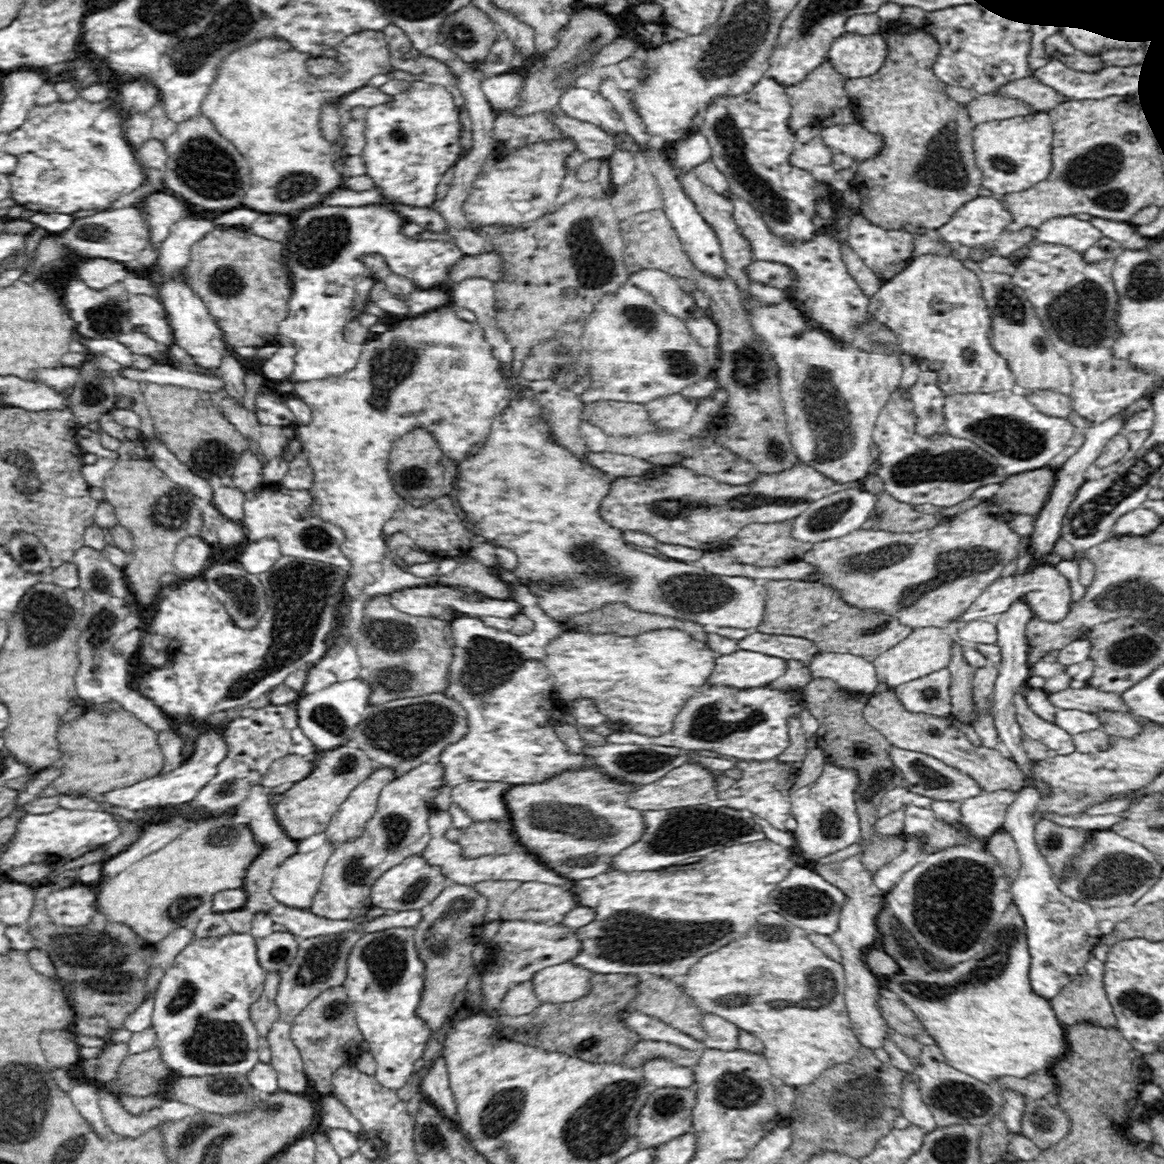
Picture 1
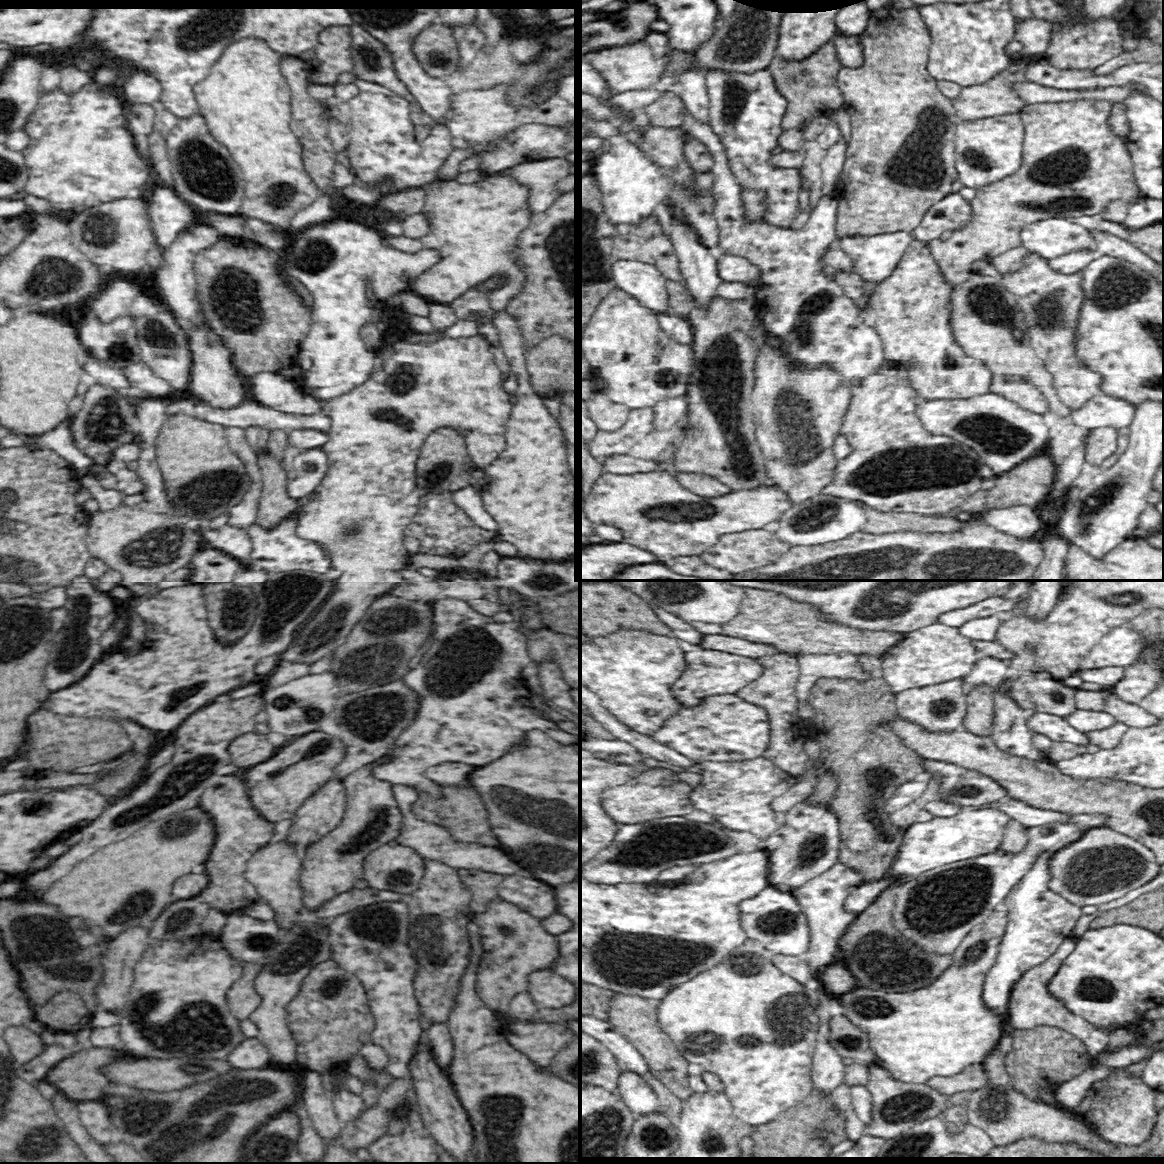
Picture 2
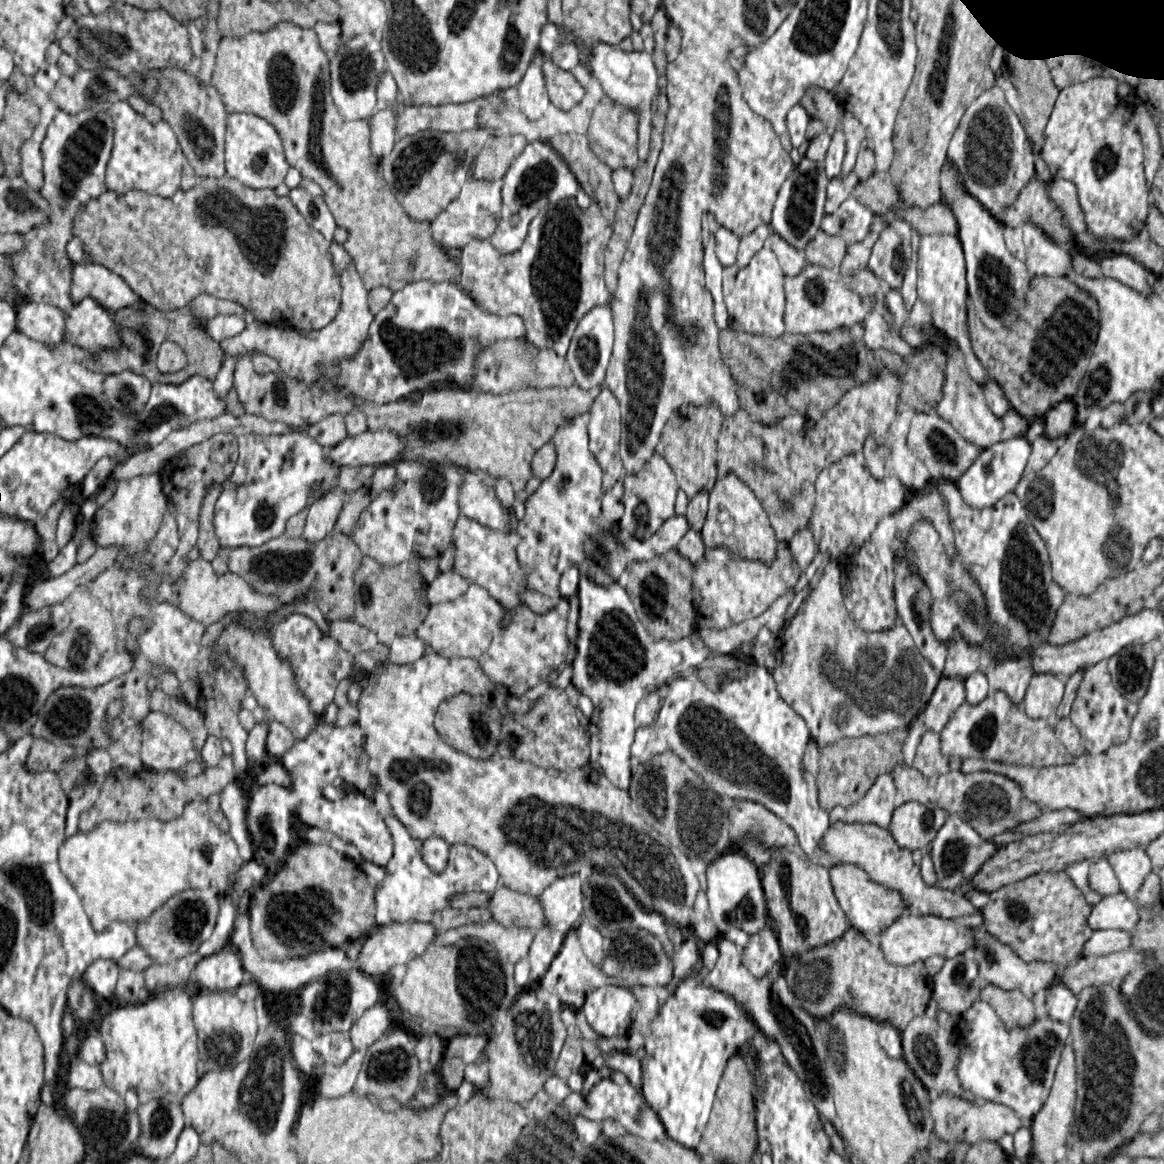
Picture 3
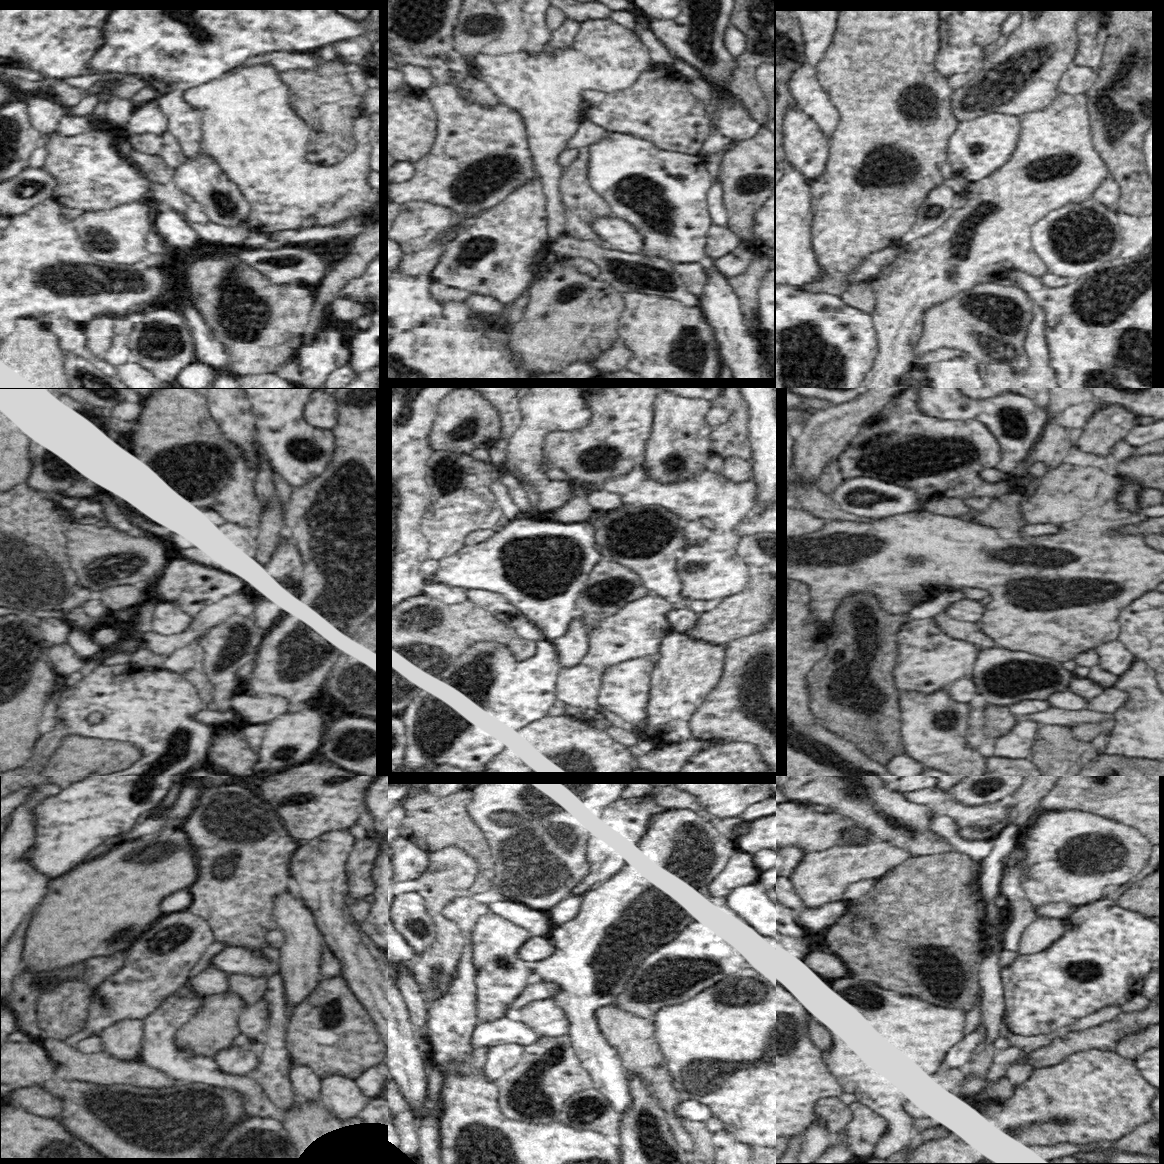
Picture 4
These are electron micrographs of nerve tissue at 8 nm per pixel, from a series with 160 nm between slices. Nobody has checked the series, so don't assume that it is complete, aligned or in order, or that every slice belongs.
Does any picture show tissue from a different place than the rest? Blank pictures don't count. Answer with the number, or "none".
none

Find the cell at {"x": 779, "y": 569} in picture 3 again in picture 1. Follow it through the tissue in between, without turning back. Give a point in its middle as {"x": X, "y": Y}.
{"x": 640, "y": 681}

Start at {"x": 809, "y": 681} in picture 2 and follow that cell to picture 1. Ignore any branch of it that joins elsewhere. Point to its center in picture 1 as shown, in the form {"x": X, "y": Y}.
{"x": 852, "y": 673}

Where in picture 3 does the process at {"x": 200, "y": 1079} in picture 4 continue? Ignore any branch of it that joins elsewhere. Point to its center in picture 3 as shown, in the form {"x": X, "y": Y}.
{"x": 1016, "y": 1067}

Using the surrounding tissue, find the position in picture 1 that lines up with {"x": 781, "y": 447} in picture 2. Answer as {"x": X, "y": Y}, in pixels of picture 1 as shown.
{"x": 816, "y": 440}

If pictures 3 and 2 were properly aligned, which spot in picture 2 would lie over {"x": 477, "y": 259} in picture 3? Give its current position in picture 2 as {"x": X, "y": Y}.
{"x": 902, "y": 389}

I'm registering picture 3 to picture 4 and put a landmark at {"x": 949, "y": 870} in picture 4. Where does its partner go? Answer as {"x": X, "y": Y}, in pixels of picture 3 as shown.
{"x": 982, "y": 295}

